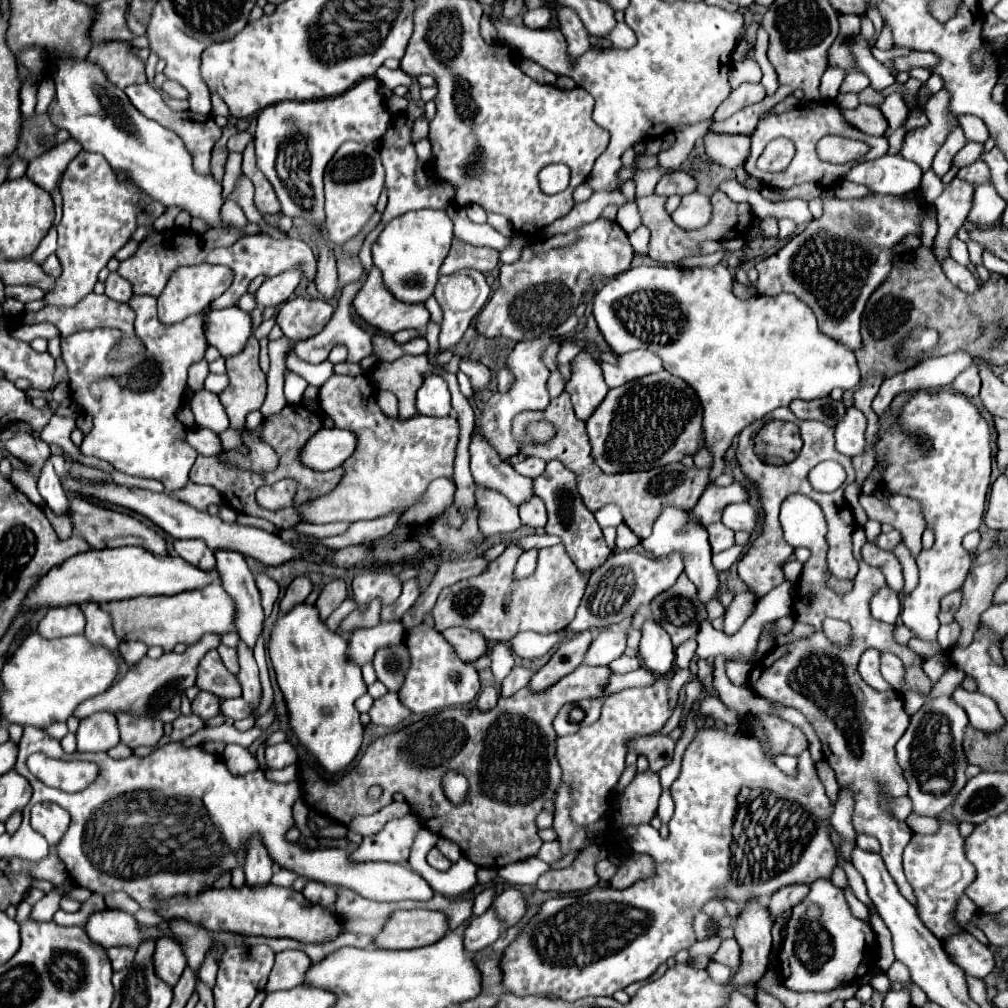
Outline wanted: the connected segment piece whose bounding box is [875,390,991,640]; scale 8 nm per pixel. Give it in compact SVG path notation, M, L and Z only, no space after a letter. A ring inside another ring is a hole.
M951 390L915 394L889 430L891 422L891 412L879 420L881 430L875 444L877 460L887 460L889 464L883 482L893 494L917 498L923 504L927 526L935 532L935 544L917 554L919 584L903 598L901 618L917 638L935 640L939 600L947 592L961 588L971 568L971 556L961 540L967 532L977 530L983 520L991 474L991 430L977 404L969 396Z

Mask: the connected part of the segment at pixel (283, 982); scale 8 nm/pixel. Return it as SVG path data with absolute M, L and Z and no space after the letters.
M285 950L275 954L275 966L271 970L269 982L267 982L267 992L271 990L287 990L295 988L305 982L307 968L311 966L311 960L307 960L305 952L297 950Z

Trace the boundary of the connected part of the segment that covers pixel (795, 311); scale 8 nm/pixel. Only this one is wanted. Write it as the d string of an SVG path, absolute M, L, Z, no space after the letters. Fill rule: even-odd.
M721 264L713 268L635 266L603 284L593 298L593 316L605 342L617 356L635 348L659 352L665 370L695 388L705 410L705 444L713 454L711 482L723 472L723 454L731 446L733 436L745 426L761 420L775 408L789 406L795 398L815 400L829 396L833 388L849 390L859 384L855 354L819 330L815 314L807 304L791 294L739 300L731 292L731 272Z

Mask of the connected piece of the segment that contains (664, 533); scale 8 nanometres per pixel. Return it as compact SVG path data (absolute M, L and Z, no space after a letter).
M665 508L653 526L653 534L647 540L643 540L643 546L653 558L663 558L671 552L683 552L685 574L697 586L697 594L699 594L701 604L707 604L709 600L717 598L719 576L711 564L711 548L709 548L709 540L707 540L707 530L699 528L697 524L691 524L689 512L677 510L677 508Z

